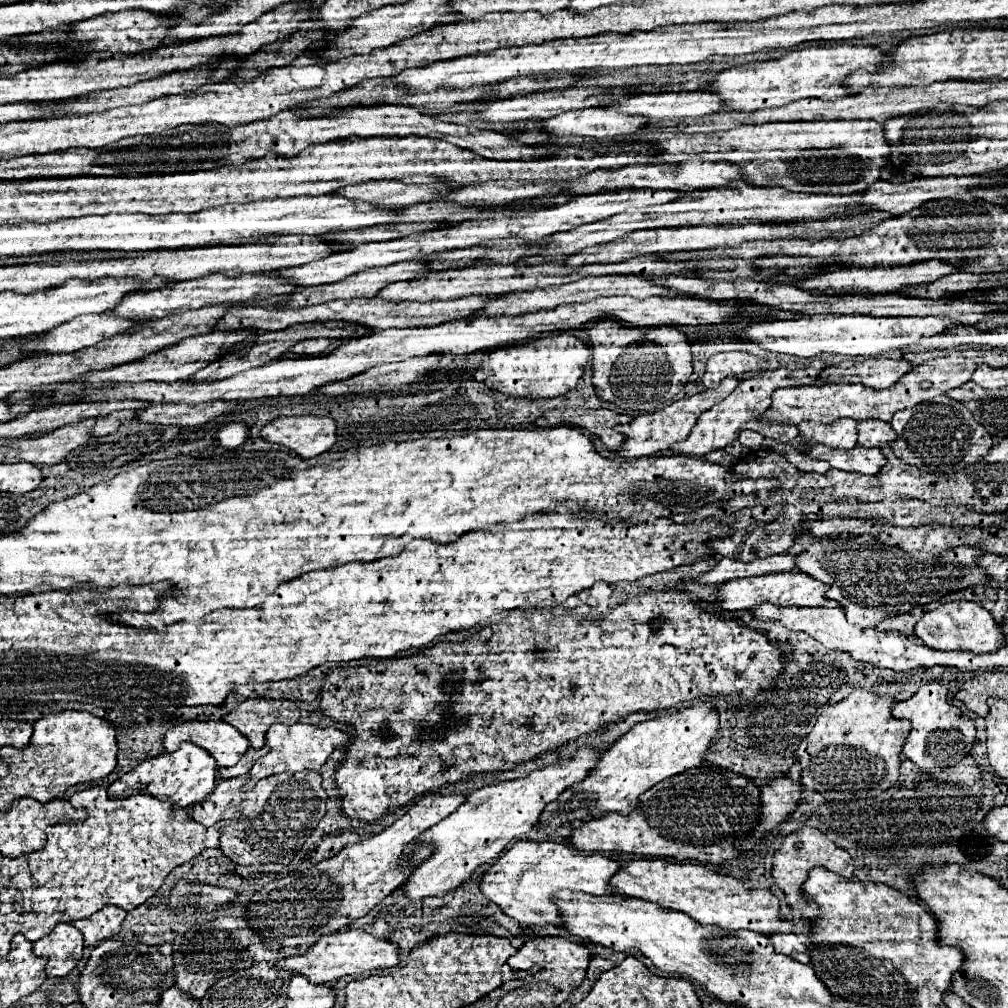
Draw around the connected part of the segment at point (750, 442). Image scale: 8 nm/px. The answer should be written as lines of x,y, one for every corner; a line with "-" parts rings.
743,431
741,443
743,443
745,447
749,447
749,449
761,449
763,437
761,437
759,433
755,433
755,431

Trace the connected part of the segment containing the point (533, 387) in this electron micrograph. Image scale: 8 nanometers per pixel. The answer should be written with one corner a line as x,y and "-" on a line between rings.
559,333
543,339
533,339
529,343
489,351
473,377
485,383
489,389
511,397
551,399
575,389
587,363
589,349
585,347
585,343
569,333

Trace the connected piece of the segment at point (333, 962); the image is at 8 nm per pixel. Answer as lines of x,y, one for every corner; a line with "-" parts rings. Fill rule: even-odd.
347,929
329,937
321,937
307,953
299,957
287,957
283,961
285,969
309,977
313,983
335,983
345,975
363,975
373,969
387,969
399,963
399,945
387,937
375,937
363,929

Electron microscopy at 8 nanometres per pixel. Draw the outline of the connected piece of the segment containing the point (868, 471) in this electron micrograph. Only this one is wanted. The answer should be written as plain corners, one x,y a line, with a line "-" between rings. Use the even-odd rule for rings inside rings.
815,445
809,449
809,455
821,461
829,461
831,467
841,471
857,471
865,475
877,475
881,467
887,463
881,449
867,449
867,447
853,447
853,449
831,449
825,445

